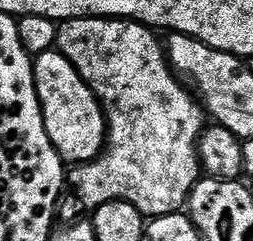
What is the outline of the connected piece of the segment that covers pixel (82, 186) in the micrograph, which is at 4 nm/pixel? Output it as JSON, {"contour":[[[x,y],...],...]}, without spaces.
{"contour":[[[69,18],[68,21],[59,23],[56,32],[55,49],[70,60],[70,64],[82,76],[82,80],[94,91],[96,97],[100,99],[100,105],[104,107],[104,117],[108,120],[108,140],[104,147],[103,154],[93,162],[85,162],[77,165],[76,170],[70,174],[70,194],[77,198],[88,212],[95,212],[102,204],[111,202],[129,202],[139,208],[145,219],[151,220],[161,218],[167,214],[174,214],[185,209],[188,197],[192,195],[192,190],[202,177],[200,168],[200,155],[198,153],[198,139],[206,126],[206,111],[199,101],[194,97],[193,91],[174,73],[167,57],[166,46],[158,39],[157,31],[142,25],[141,22],[125,20],[123,18]]]}

